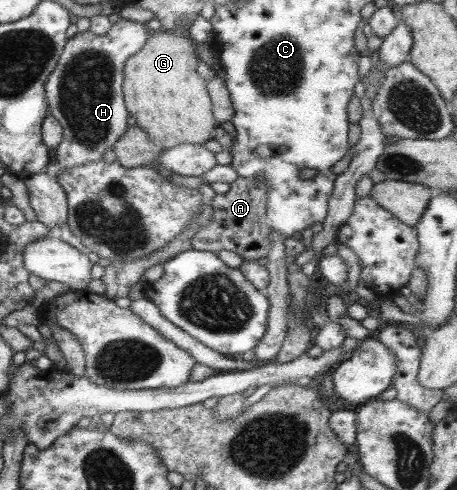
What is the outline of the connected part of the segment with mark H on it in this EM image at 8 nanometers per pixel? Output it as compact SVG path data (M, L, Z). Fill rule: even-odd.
M121 18L111 23L110 29L104 35L94 35L86 30L82 33L76 32L67 39L56 65L44 84L47 114L54 117L62 128L63 138L60 143L56 144L54 151L56 168L68 169L68 167L76 167L80 163L92 163L96 159L102 159L102 153L108 147L112 147L116 139L129 127L126 124L129 114L125 108L121 90L123 65L131 55L140 50L149 33L150 30L146 24Z

